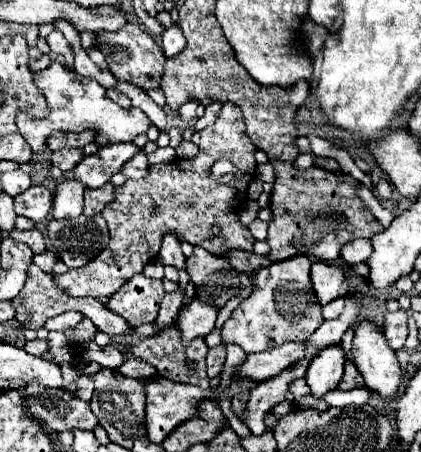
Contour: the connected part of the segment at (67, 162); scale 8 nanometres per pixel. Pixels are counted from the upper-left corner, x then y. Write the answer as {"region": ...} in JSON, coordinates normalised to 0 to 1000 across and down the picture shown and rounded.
{"region":[[[150,327],[150,332],[135,332],[121,341],[116,358],[135,372],[145,372],[150,381],[154,376],[169,376],[178,363],[188,363],[197,354],[197,327]]]}

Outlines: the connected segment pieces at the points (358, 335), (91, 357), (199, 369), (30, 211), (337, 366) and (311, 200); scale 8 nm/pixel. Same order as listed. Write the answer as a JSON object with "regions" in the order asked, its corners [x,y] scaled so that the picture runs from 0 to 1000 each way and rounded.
{"regions":[[[[857,708],[848,717],[834,788],[872,858],[914,881],[943,872],[952,854],[952,810],[943,796],[943,774],[919,761],[910,730],[886,708]]],[[[211,752],[207,757],[207,796],[211,801],[230,801],[245,814],[273,819],[273,814],[283,814],[297,801],[297,783],[278,765],[268,765],[268,761],[230,765],[221,752]]],[[[411,717],[411,726],[397,726],[392,735],[335,748],[325,765],[292,765],[292,774],[316,783],[321,792],[335,792],[335,796],[354,801],[359,810],[368,810],[378,819],[378,827],[392,832],[397,841],[420,841],[425,850],[468,850],[473,858],[496,858],[496,836],[492,836],[492,819],[487,819],[487,788],[492,788],[496,770],[492,770],[487,752],[468,748],[444,770],[439,761],[430,761],[430,743],[420,743],[416,717]]],[[[78,412],[36,434],[36,469],[83,491],[102,491],[112,482],[121,451],[126,451],[126,429],[102,412]]],[[[791,761],[762,774],[734,805],[724,841],[739,858],[739,872],[762,881],[772,867],[796,863],[815,832],[819,805],[819,774],[810,761]]],[[[644,354],[644,363],[653,372],[653,403],[639,447],[648,487],[639,491],[634,513],[634,540],[644,549],[634,571],[644,580],[682,575],[705,562],[796,575],[815,540],[843,527],[886,527],[914,509],[910,496],[848,438],[843,412],[853,412],[853,403],[829,385],[791,385],[753,367],[705,376],[672,354]]]]}

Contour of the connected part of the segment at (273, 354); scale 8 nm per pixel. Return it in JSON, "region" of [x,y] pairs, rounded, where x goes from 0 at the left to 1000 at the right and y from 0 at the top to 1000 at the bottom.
{"region":[[[677,761],[667,770],[648,770],[639,779],[610,779],[610,788],[591,783],[577,805],[568,805],[553,823],[582,823],[582,832],[601,832],[601,841],[634,841],[682,814],[691,801],[715,796],[724,788],[724,761]]]}

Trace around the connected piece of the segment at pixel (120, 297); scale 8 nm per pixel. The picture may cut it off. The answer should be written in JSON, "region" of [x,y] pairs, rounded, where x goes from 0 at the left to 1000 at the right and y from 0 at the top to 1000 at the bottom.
{"region":[[[325,606],[259,659],[254,681],[292,699],[311,721],[335,721],[373,704],[387,650],[382,619]]]}

